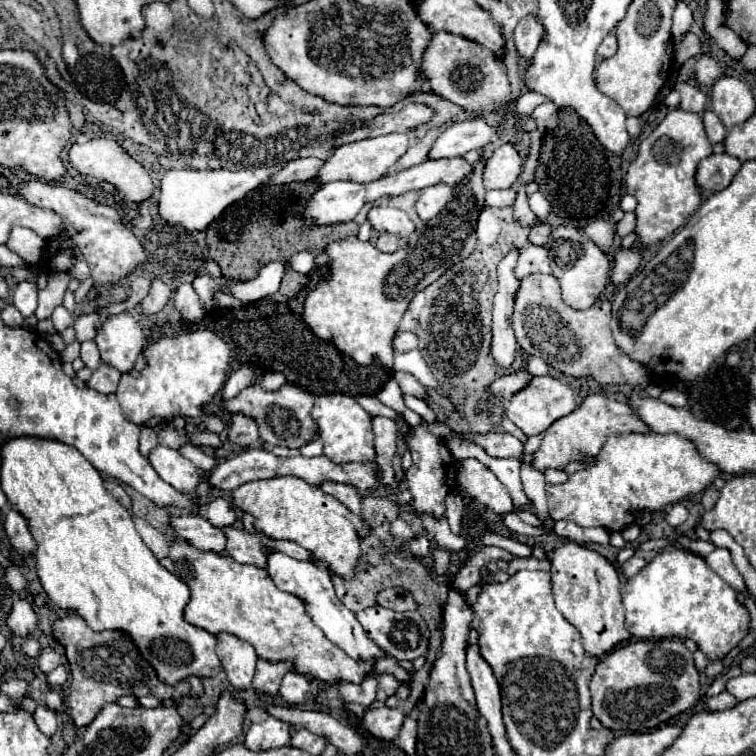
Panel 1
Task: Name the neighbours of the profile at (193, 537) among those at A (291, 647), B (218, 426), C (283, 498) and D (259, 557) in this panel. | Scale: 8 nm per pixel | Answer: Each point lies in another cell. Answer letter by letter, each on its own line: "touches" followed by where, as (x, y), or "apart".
A: touches (197, 547)
B: apart
C: apart
D: touches (225, 540)

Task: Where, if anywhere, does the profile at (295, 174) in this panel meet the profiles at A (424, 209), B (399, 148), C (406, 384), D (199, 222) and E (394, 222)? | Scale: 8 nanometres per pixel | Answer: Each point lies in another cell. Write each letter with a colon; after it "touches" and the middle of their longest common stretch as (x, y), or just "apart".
A: apart
B: touches (317, 170)
C: apart
D: touches (273, 173)
E: apart

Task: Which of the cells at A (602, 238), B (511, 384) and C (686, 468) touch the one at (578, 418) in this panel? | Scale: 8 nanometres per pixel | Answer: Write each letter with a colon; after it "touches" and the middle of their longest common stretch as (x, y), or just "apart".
A: apart
B: apart
C: touches (620, 435)

